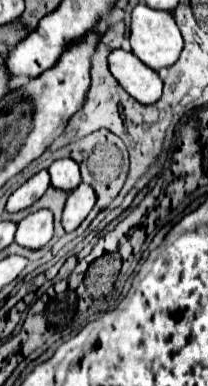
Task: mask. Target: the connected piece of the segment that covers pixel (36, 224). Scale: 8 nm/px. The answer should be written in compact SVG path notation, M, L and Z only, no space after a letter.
M40 209L40 211L26 215L18 223L16 243L22 245L22 247L28 247L28 249L40 249L52 239L52 235L54 235L52 211Z

